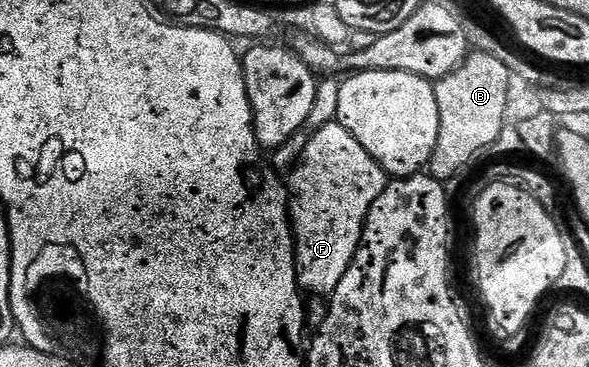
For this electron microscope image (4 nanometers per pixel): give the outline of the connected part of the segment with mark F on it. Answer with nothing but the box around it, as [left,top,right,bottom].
[287,120,389,298]

